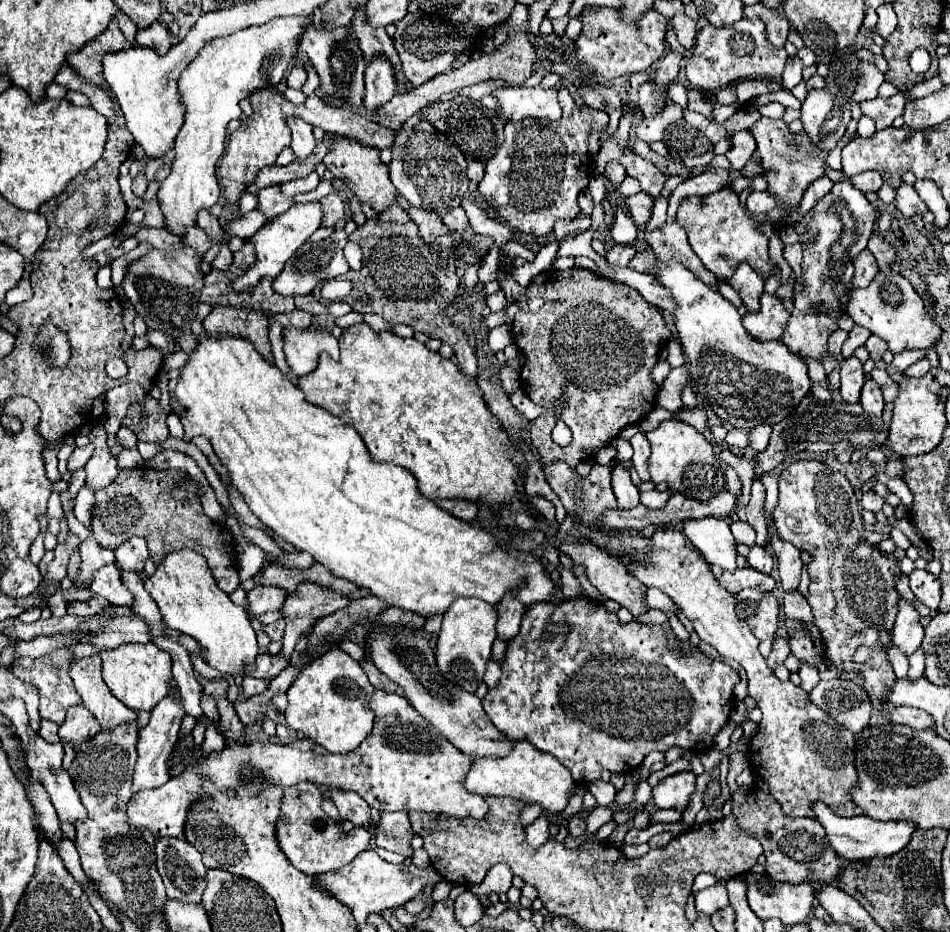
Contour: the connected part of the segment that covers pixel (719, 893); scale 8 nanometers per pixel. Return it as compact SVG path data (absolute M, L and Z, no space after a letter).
M723 883L707 887L703 891L699 891L695 895L695 907L697 911L705 913L705 915L713 915L715 911L729 907L729 897L727 897L727 889Z

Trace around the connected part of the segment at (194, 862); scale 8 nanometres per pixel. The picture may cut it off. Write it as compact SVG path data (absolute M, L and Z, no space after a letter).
M161 837L155 843L157 871L167 887L167 897L201 903L207 867L199 851L179 837Z

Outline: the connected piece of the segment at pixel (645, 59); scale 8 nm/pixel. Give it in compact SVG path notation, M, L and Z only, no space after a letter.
M593 5L579 15L579 21L583 23L583 29L575 41L577 61L585 61L603 79L615 79L621 75L645 71L663 57L667 19L657 11L647 11L637 21L627 23L619 9Z

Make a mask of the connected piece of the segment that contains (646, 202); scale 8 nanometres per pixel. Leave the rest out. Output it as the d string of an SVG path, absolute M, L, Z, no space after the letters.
M635 193L631 197L625 199L625 205L627 209L631 211L637 227L645 227L647 221L651 219L651 211L653 211L653 197L647 195L647 193Z

